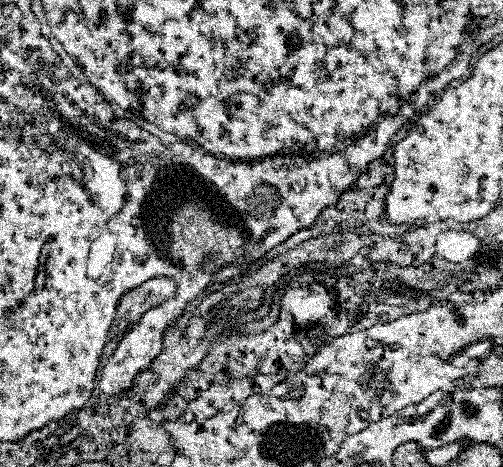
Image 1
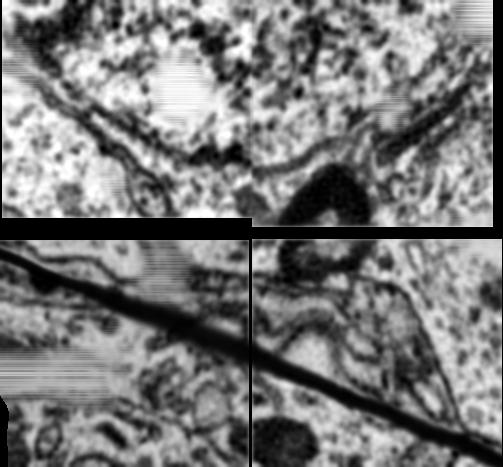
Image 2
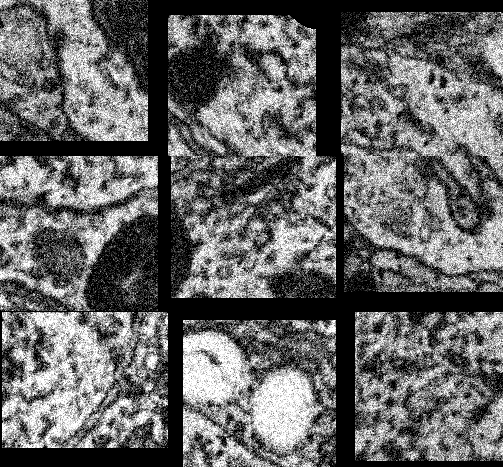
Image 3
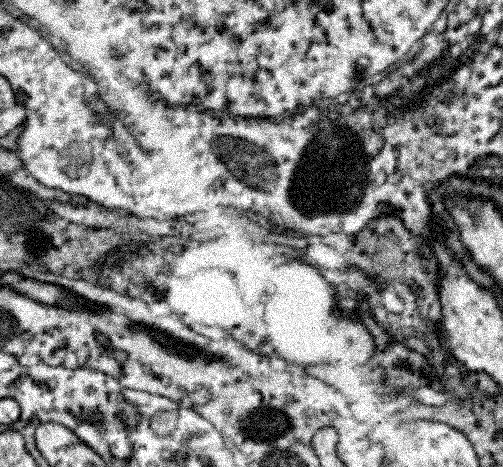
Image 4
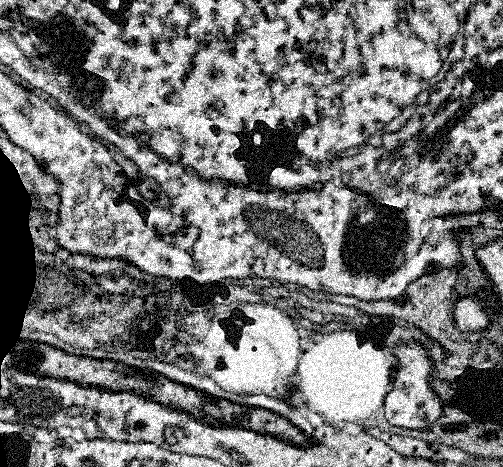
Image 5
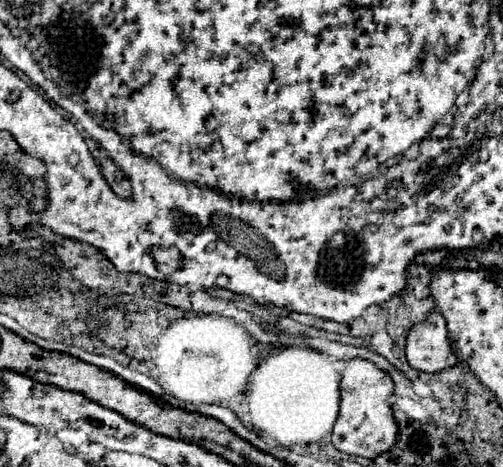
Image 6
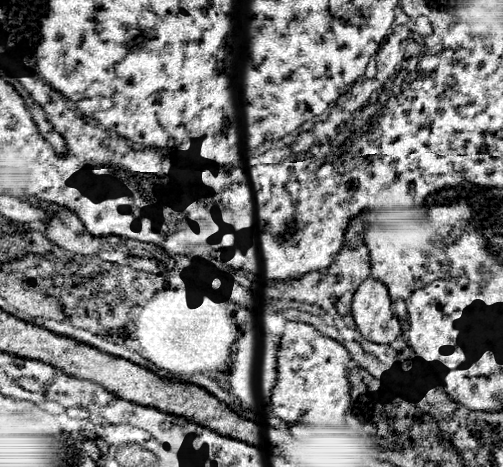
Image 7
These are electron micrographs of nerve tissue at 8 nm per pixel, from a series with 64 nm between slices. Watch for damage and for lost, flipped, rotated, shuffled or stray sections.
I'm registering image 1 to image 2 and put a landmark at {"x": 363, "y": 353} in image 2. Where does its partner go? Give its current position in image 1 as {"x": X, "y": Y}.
{"x": 178, "y": 337}

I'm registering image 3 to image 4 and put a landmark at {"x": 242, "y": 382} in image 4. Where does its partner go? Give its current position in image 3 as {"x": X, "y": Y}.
{"x": 219, "y": 466}

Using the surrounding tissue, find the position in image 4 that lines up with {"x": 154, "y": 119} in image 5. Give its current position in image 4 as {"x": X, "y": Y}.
{"x": 120, "y": 38}

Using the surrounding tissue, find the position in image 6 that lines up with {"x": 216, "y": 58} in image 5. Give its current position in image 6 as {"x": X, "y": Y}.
{"x": 230, "y": 75}

